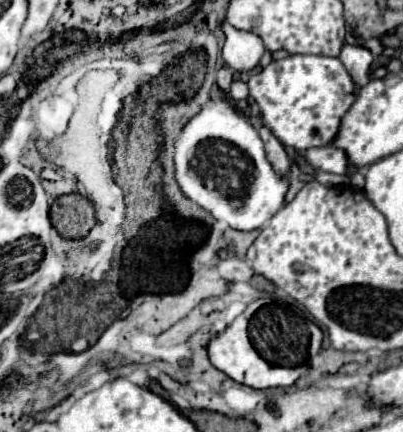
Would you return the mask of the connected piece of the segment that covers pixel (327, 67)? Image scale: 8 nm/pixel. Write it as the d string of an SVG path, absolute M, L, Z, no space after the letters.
M291 55L285 59L271 61L263 71L251 75L247 79L249 95L259 105L261 121L265 127L285 145L295 149L309 149L309 147L325 147L337 135L341 117L353 105L357 97L357 87L351 81L351 75L341 65L339 59L325 57L325 55Z

